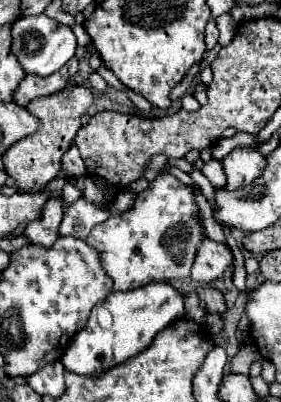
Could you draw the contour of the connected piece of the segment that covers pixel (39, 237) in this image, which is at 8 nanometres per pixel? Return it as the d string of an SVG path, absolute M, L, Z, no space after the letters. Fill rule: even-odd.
M50 196L42 208L42 216L26 226L24 236L32 244L50 246L58 238L58 226L64 214L64 200L60 196Z

